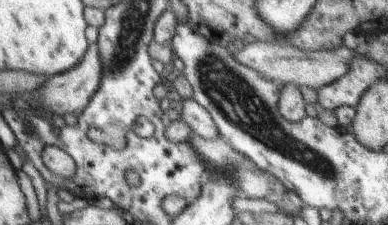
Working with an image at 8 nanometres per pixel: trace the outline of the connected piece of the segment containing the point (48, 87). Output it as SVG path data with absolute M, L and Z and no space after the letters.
M98 43L91 44L88 54L75 68L46 79L39 90L40 103L47 106L52 114L61 114L61 116L71 114L71 112L80 114L89 106L93 96L101 88L103 71L103 60L101 60L99 45Z

